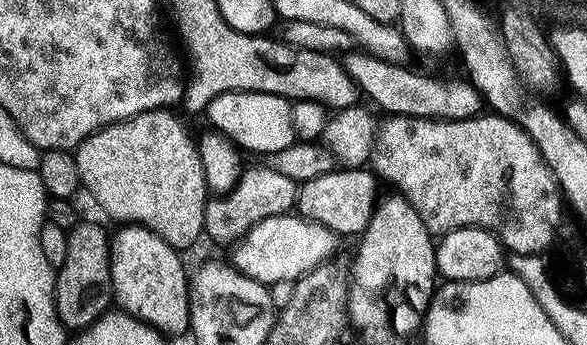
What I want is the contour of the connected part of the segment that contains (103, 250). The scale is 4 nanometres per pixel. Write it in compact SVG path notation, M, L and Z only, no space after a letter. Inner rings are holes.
M108 231L102 236L69 236L67 238L67 258L63 266L56 269L57 316L66 329L89 328L101 315L110 311L115 300L109 257L110 243L111 236Z

